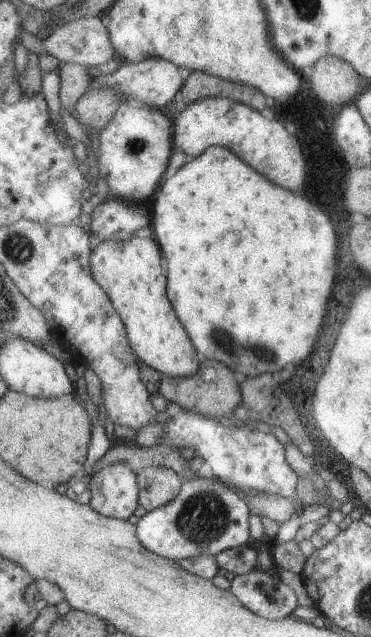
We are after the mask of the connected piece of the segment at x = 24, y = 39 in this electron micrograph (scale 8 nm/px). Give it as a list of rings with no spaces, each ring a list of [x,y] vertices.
[[[91,16],[73,20],[73,22],[65,22],[63,26],[59,26],[55,32],[51,33],[45,40],[39,40],[38,37],[32,36],[29,32],[25,32],[21,28],[21,36],[19,36],[22,44],[37,55],[48,54],[63,63],[81,64],[87,68],[103,65],[110,59],[116,58],[115,48],[111,44],[109,32],[105,28],[105,24],[101,22],[100,17]]]

